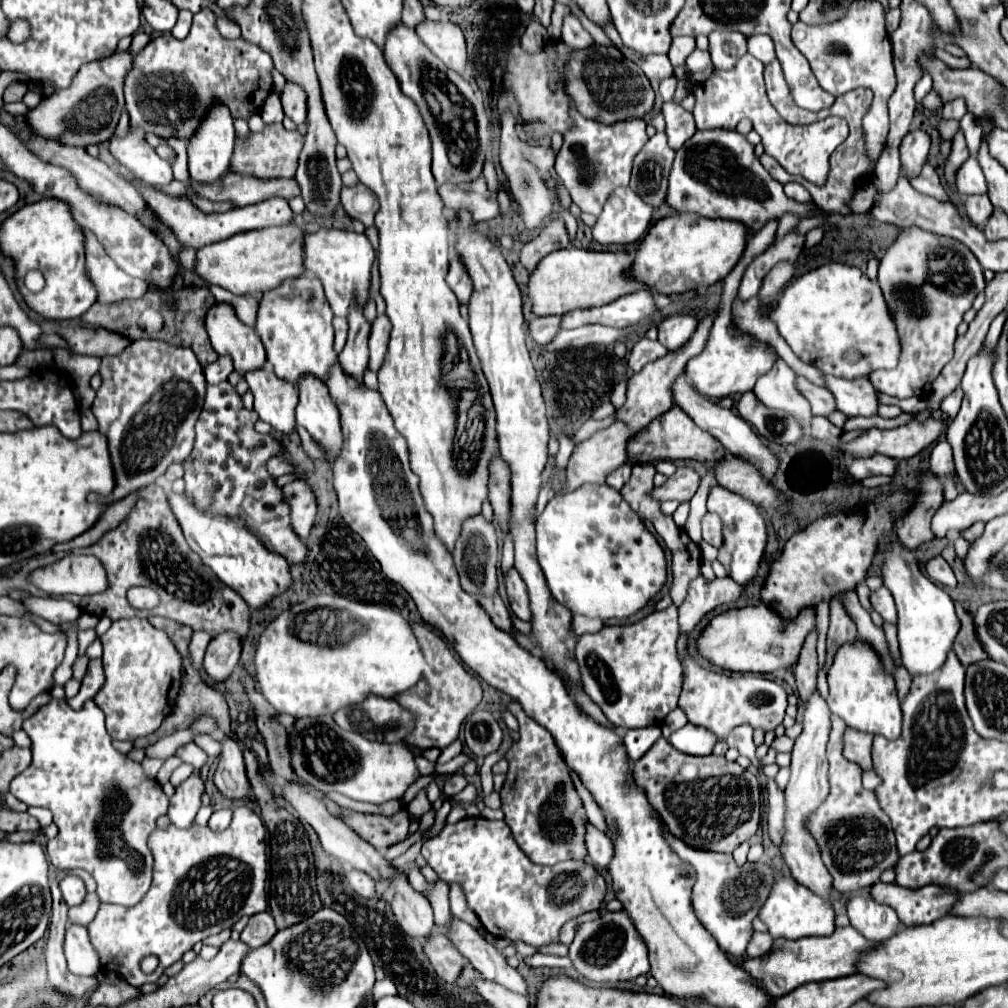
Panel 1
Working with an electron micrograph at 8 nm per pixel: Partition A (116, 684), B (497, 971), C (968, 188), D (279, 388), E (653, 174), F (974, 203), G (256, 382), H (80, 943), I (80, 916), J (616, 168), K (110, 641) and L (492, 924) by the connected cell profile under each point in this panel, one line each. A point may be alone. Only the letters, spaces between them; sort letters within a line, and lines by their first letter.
A K
B
C
D G
E
F
H
I
J
L

